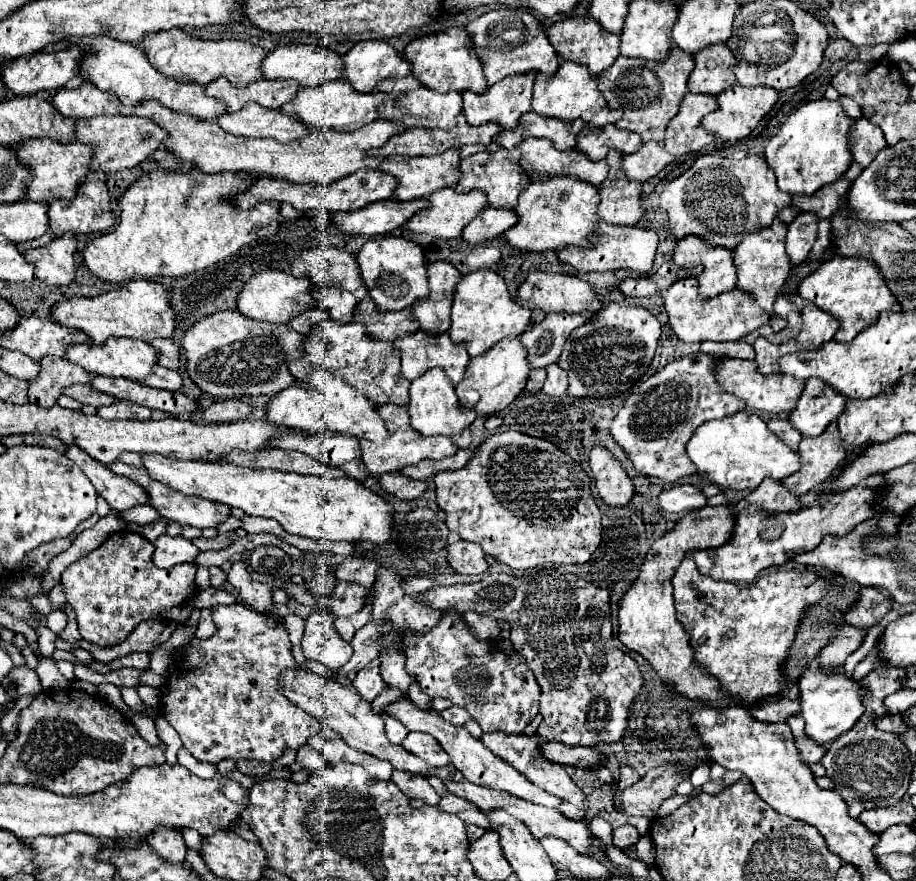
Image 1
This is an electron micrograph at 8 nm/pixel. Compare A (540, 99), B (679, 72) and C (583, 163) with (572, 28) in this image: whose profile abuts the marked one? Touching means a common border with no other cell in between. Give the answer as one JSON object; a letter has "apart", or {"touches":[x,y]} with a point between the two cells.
{"A":{"touches":[582,64]},"B":{"touches":[608,67]},"C":"apart"}

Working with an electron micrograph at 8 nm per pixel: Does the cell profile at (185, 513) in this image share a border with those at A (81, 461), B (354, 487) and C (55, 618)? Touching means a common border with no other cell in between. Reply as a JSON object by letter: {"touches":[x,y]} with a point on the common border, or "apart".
{"A":{"touches":[131,480]},"B":{"touches":[183,492]},"C":"apart"}

